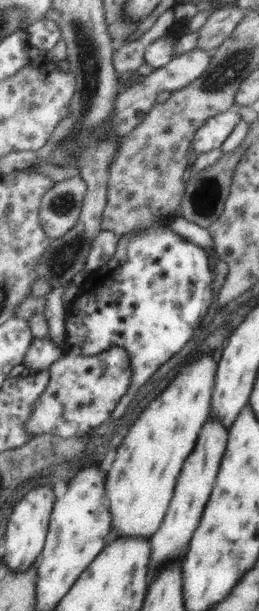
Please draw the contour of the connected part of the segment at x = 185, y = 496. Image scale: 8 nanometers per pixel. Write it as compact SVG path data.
M207 420L207 428L203 428L203 436L199 436L199 444L195 444L195 452L191 452L191 460L183 464L183 476L179 476L179 488L175 488L175 500L171 500L171 512L167 512L167 520L163 520L163 528L151 536L151 574L163 566L163 562L173 560L175 556L183 554L187 548L187 542L199 522L201 510L209 498L209 492L213 488L217 466L223 456L225 448L225 430L218 420Z

